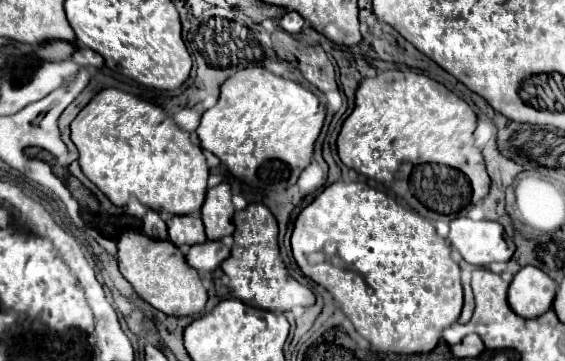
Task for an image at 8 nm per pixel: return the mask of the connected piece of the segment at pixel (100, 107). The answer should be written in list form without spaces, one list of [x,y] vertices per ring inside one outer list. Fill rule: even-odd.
[[[106,88],[98,92],[74,118],[70,126],[70,138],[80,152],[80,168],[86,178],[98,186],[100,192],[108,196],[114,206],[126,206],[128,198],[138,198],[144,206],[160,214],[192,214],[198,212],[206,196],[208,166],[202,148],[192,140],[192,136],[178,128],[166,112],[150,102],[138,100],[116,88]]]

